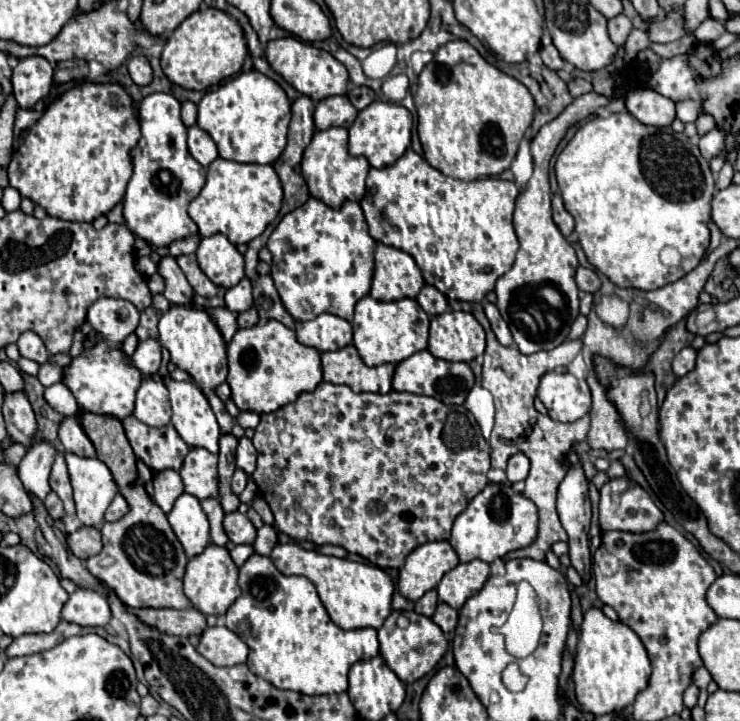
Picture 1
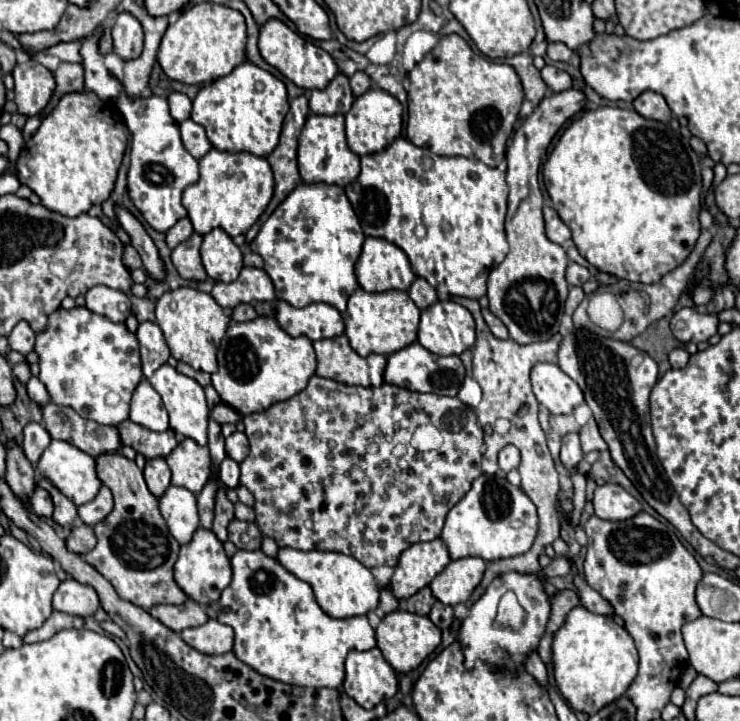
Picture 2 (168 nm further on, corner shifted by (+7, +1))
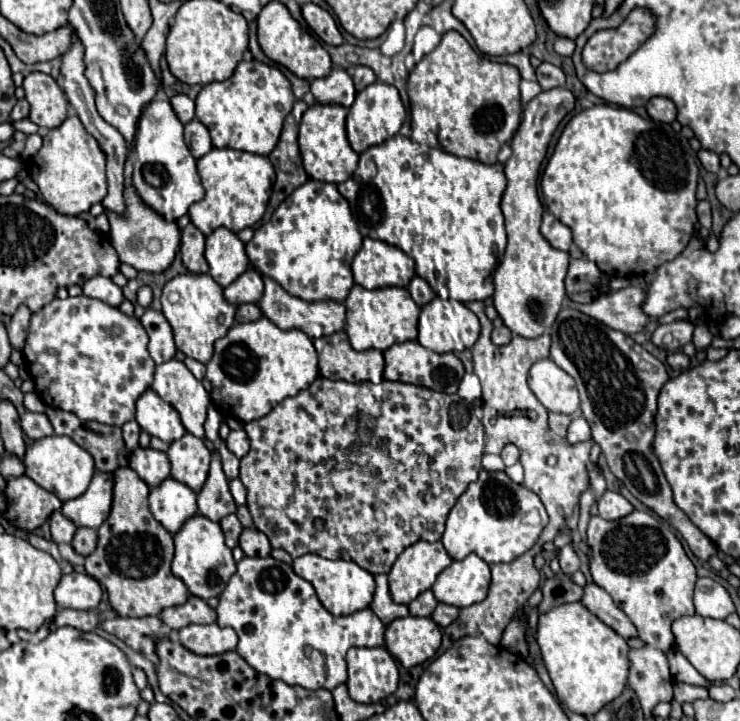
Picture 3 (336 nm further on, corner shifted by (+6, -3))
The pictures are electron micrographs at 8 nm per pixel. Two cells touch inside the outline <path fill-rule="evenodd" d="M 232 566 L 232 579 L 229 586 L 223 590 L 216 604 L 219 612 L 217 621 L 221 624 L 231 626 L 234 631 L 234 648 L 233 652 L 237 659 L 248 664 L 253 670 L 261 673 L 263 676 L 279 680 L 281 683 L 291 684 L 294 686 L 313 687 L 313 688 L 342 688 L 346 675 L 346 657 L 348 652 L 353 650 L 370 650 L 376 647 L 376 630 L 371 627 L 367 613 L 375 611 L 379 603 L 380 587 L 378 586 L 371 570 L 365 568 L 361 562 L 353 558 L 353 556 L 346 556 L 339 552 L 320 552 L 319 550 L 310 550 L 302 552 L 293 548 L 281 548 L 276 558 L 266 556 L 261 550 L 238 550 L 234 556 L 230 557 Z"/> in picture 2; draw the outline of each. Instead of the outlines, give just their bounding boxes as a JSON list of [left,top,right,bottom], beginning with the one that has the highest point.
[[276,548,380,618],[216,549,376,689]]

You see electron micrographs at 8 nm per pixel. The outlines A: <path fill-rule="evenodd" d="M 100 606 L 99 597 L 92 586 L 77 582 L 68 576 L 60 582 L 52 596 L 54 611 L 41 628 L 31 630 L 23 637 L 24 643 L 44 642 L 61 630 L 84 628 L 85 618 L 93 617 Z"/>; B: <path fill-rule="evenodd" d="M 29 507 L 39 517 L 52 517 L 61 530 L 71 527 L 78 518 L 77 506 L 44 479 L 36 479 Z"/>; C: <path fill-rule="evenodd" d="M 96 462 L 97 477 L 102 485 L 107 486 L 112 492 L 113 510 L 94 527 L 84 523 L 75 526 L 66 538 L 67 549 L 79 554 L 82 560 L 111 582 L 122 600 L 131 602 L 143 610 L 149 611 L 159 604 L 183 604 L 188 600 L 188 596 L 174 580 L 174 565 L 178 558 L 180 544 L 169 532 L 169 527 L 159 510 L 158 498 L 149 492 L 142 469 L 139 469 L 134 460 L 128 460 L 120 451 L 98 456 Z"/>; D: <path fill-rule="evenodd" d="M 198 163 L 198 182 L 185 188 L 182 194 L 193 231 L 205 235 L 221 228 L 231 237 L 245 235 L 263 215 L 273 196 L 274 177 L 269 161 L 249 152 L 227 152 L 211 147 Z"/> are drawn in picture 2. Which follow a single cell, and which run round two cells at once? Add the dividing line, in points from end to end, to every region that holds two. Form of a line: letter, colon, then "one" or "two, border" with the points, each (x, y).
A: two, border (54, 610), (67, 611), (74, 615), (81, 615), (84, 618)
B: two, border (36, 485), (40, 484), (51, 496), (53, 502), (52, 516)
C: two, border (94, 527), (95, 544), (81, 556)
D: one

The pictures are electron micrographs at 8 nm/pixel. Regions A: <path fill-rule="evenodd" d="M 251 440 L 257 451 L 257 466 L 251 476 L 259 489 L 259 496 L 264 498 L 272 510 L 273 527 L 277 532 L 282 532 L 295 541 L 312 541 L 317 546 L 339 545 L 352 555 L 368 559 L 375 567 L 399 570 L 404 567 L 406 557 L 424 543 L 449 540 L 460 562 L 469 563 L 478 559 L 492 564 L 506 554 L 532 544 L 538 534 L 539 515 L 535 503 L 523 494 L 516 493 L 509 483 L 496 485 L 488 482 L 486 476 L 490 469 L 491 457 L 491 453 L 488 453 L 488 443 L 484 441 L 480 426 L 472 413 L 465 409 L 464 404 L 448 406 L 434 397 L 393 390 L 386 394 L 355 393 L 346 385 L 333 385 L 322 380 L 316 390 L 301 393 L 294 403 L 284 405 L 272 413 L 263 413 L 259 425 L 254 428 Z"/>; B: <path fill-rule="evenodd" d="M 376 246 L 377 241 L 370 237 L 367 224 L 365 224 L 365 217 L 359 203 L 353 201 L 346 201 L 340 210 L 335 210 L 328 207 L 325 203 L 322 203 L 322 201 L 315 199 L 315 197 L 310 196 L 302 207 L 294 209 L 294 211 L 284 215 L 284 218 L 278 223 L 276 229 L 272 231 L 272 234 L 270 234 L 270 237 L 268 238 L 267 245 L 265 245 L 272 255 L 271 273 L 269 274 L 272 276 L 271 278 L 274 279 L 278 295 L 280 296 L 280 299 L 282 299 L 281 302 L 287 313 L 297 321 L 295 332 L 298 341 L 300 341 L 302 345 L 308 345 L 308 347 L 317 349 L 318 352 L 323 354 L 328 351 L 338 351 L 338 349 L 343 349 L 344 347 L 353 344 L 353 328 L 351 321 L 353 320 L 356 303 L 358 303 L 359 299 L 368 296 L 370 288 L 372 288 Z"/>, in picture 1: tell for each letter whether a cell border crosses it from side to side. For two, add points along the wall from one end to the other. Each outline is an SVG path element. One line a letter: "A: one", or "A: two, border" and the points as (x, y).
A: two, border (488, 482), (455, 517), (449, 539)
B: two, border (297, 322), (315, 317), (321, 312), (330, 312), (350, 322)

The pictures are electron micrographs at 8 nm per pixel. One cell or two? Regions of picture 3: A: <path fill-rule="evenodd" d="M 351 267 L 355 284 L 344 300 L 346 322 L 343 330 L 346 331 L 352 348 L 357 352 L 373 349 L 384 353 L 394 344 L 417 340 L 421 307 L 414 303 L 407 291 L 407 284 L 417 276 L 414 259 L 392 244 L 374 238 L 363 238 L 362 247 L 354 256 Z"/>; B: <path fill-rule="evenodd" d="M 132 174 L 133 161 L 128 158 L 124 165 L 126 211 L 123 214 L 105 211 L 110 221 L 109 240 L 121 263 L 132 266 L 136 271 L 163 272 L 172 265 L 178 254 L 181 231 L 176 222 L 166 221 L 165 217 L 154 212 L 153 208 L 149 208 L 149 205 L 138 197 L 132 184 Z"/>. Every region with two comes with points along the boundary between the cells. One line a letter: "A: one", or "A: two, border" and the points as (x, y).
A: two, border (355, 283), (367, 289), (392, 285), (406, 288)
B: one

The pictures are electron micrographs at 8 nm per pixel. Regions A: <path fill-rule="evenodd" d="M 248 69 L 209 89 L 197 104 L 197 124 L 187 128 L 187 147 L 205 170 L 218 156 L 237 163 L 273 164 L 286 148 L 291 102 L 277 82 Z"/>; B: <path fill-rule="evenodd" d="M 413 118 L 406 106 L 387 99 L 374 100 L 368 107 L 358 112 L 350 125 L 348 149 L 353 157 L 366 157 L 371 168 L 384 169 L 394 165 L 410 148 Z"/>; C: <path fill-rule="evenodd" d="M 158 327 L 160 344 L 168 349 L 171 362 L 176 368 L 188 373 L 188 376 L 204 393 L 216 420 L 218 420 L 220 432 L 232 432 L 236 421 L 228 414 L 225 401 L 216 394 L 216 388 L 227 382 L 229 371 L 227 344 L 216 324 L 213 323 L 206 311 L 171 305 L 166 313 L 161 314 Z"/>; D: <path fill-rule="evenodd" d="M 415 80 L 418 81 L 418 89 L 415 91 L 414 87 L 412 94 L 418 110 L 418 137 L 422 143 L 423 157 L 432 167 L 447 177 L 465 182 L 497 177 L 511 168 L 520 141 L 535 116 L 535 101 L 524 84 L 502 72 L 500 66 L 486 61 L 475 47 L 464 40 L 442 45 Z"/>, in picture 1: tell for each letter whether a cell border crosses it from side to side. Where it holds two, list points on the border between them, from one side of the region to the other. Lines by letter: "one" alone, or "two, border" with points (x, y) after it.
A: two, border (197, 123), (212, 139), (219, 155)
B: one
C: one
D: one

